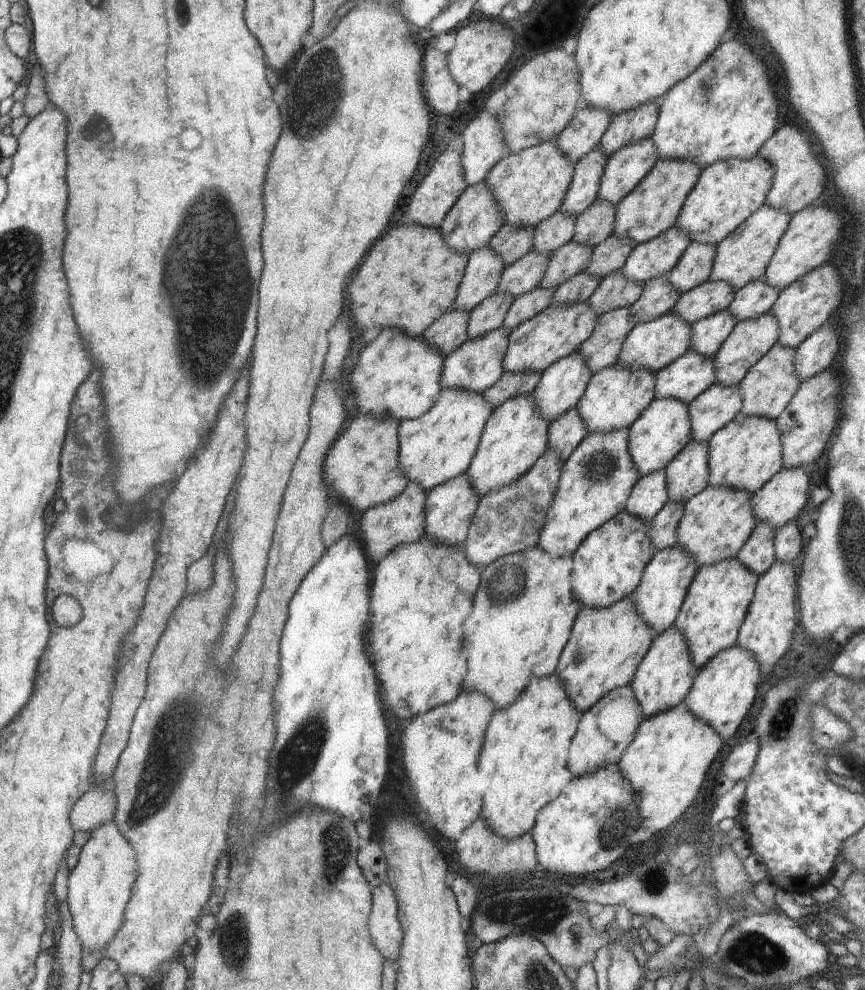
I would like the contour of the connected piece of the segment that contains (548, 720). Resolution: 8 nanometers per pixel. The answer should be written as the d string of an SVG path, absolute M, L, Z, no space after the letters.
M556 672L532 679L524 694L520 694L518 702L496 710L496 718L492 718L492 730L488 730L488 746L484 746L484 758L480 758L480 770L484 770L490 782L488 802L484 802L484 814L481 817L487 820L486 824L495 833L512 839L532 830L538 820L539 810L554 801L573 779L571 742L576 742L576 734L580 734L580 718L584 718L584 713L569 698L568 690L564 690L562 679Z

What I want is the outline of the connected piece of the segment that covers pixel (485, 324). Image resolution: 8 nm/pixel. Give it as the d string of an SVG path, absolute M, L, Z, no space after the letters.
M494 293L482 301L478 308L472 309L468 324L468 339L485 335L502 326L514 302L514 295Z

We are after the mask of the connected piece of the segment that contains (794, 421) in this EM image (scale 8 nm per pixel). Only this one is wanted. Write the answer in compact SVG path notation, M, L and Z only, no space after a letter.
M823 370L822 373L803 381L804 386L799 386L800 394L796 394L796 402L792 402L792 406L788 406L788 410L784 410L784 414L777 418L777 426L782 434L783 468L792 468L816 460L824 452L838 422L840 382L836 380L834 372Z

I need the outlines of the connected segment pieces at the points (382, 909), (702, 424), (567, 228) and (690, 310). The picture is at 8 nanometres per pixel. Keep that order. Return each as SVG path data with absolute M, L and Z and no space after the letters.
M380 883L374 892L371 914L371 933L376 948L385 959L397 959L403 940L403 927L399 921L399 907L394 888Z
M715 383L689 405L692 439L708 441L716 432L735 420L743 408L741 386Z
M560 209L535 226L532 249L551 254L565 242L572 241L575 233L577 216L564 214Z
M708 278L694 289L680 294L672 313L680 315L694 325L700 319L711 317L724 309L730 309L735 300L735 288L724 281Z

